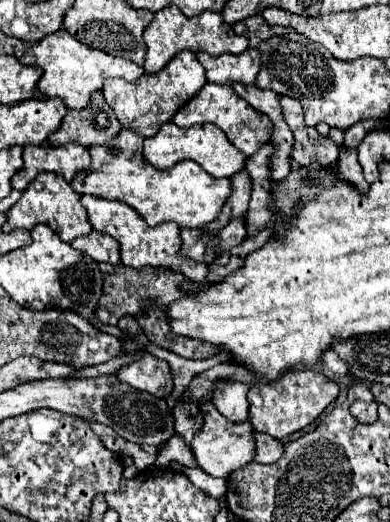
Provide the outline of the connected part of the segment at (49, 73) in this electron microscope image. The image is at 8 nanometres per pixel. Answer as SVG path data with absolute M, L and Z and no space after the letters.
M65 28L45 36L37 44L33 44L29 48L29 52L25 52L19 58L19 62L25 66L39 66L43 70L43 74L39 78L37 88L49 98L61 98L63 104L71 110L87 108L91 92L99 90L107 78L119 76L119 78L125 78L127 82L135 82L143 74L143 68L133 64L131 60L115 58L97 48L89 48L87 44L75 40Z

